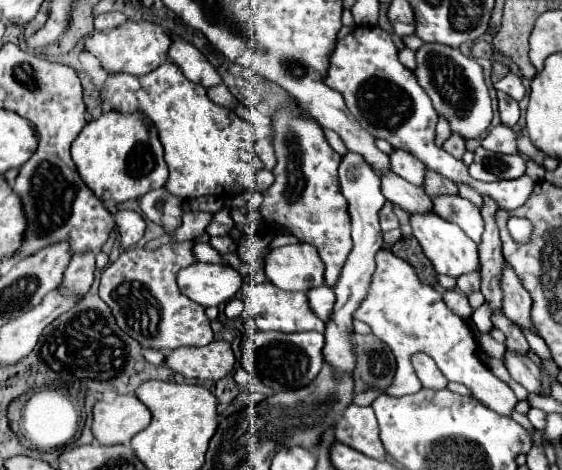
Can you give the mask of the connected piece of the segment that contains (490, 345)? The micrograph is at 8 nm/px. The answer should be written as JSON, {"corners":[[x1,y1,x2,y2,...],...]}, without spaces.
{"corners":[[490,332,482,333,480,335,480,346,488,355,503,361,503,355,506,347,504,344,495,341,490,336]]}

